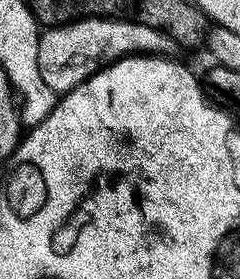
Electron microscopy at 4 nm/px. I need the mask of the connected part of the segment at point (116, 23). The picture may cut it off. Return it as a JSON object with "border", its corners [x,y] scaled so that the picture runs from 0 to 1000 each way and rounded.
{"border":[[[325,65],[271,93],[208,93],[171,122],[163,143],[163,265],[179,272],[179,301],[250,344],[308,323],[338,294],[358,294],[396,254],[492,222],[504,208],[550,208],[563,194],[625,201],[704,201],[729,179],[729,154],[679,115],[629,100],[613,86],[538,79],[525,65]]]}

